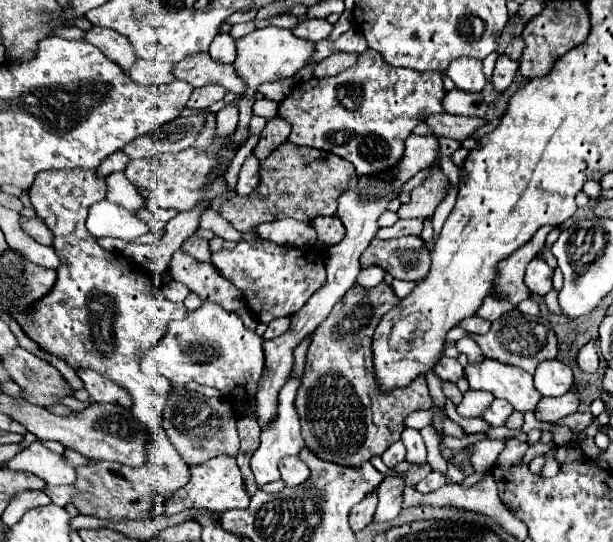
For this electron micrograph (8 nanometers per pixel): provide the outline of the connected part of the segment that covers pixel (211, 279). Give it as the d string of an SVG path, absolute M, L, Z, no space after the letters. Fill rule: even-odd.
M177 250L177 254L173 254L169 260L169 274L173 280L183 282L201 300L215 302L229 312L245 304L241 292L231 282L221 278L221 274L213 270L209 262L197 262L181 250Z

